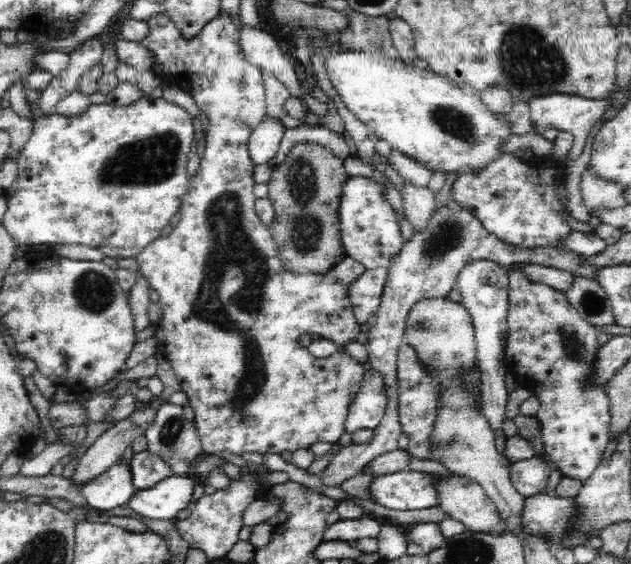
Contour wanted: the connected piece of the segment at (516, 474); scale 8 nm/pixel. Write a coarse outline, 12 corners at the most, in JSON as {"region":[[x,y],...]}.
{"region":[[535,457],[510,465],[521,496],[544,492],[550,472]]}

